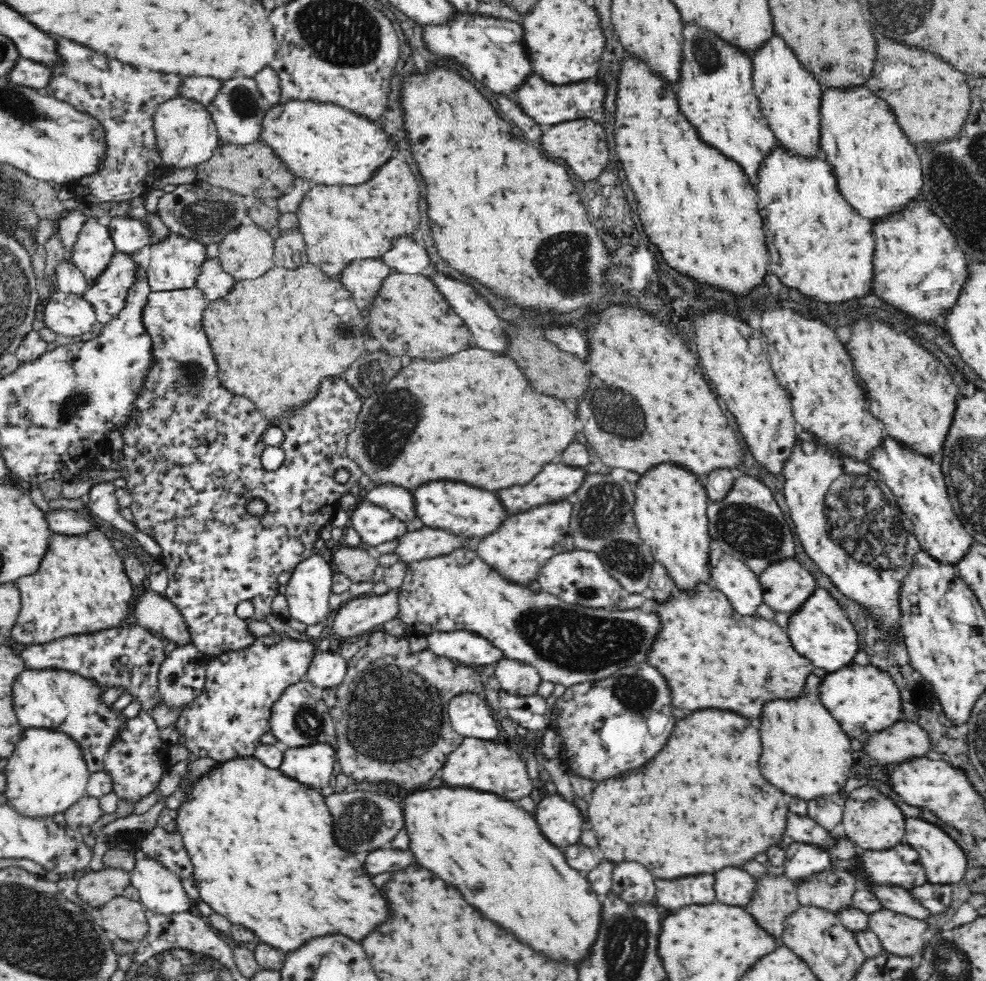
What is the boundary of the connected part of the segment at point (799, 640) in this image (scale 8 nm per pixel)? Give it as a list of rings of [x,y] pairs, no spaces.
[[[818,587],[801,610],[789,620],[789,634],[794,648],[802,656],[810,658],[816,667],[828,672],[841,671],[854,663],[856,654],[860,652],[860,635],[854,629],[845,607],[837,601],[836,593],[835,590]]]

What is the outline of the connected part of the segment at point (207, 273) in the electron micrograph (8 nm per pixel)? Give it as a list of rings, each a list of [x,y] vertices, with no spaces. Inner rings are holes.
[[[209,258],[203,268],[204,272],[198,278],[197,287],[204,293],[209,302],[225,299],[236,286],[236,280],[225,272],[218,258]]]

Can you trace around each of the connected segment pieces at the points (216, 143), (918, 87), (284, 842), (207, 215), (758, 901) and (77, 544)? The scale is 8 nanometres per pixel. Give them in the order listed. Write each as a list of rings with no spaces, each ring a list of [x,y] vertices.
[[[184,97],[166,101],[157,108],[154,128],[163,164],[169,168],[199,166],[210,159],[223,144],[209,109],[200,102]]]
[[[880,38],[876,40],[876,60],[866,86],[874,88],[874,92],[892,106],[912,144],[930,144],[954,137],[966,118],[970,87],[964,74],[934,52],[898,40]]]
[[[252,757],[219,764],[207,775],[202,776],[201,781],[194,786],[188,798],[177,809],[177,824],[179,824],[180,832],[183,834],[186,848],[190,852],[190,858],[194,861],[194,876],[199,886],[202,901],[210,905],[214,913],[226,917],[232,924],[249,928],[254,932],[257,942],[271,944],[272,947],[287,953],[296,952],[314,938],[322,938],[322,936],[330,936],[330,934],[344,934],[356,942],[362,942],[368,934],[372,934],[376,928],[386,924],[390,914],[392,914],[388,898],[372,882],[372,876],[368,874],[364,864],[360,860],[356,860],[352,852],[348,852],[340,844],[336,844],[336,840],[334,840],[334,817],[325,798],[320,791],[288,779],[278,769],[272,770]]]
[[[197,179],[194,183],[178,185],[173,192],[166,193],[159,200],[157,215],[174,235],[200,240],[206,245],[219,245],[233,230],[254,224],[250,209],[251,200],[248,198]]]
[[[765,876],[757,879],[756,894],[752,900],[754,906],[748,906],[756,922],[776,940],[776,948],[783,944],[785,922],[801,906],[797,895],[797,885],[789,878],[782,876]]]
[[[101,531],[91,532],[85,537],[54,534],[49,551],[42,559],[41,569],[32,576],[17,580],[22,608],[18,624],[10,636],[23,645],[46,644],[68,636],[92,636],[104,630],[128,628],[128,619],[134,616],[132,604],[136,603],[132,584],[125,571],[123,557],[114,549],[112,540]]]

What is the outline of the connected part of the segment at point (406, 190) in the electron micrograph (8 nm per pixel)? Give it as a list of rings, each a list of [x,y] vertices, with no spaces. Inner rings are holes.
[[[398,158],[382,166],[382,172],[378,172],[370,184],[358,188],[314,187],[297,214],[309,262],[319,266],[330,279],[341,281],[346,268],[355,260],[380,260],[393,249],[398,239],[412,238],[418,230],[422,220],[420,196],[420,180],[412,168]]]

